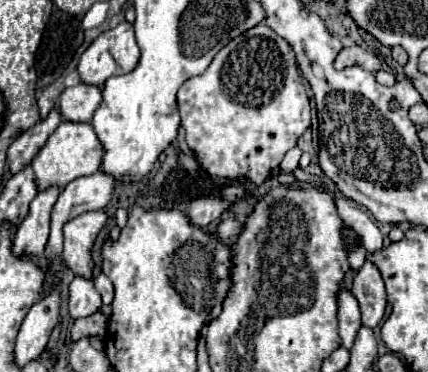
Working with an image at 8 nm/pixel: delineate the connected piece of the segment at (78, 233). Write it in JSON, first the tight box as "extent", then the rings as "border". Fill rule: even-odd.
{"extent":[64,209,108,277],"border":[[[100,209],[100,211],[86,211],[74,219],[70,219],[68,223],[64,223],[64,263],[68,269],[74,271],[74,275],[92,277],[92,255],[90,249],[100,233],[100,229],[104,227],[108,215]]]}

